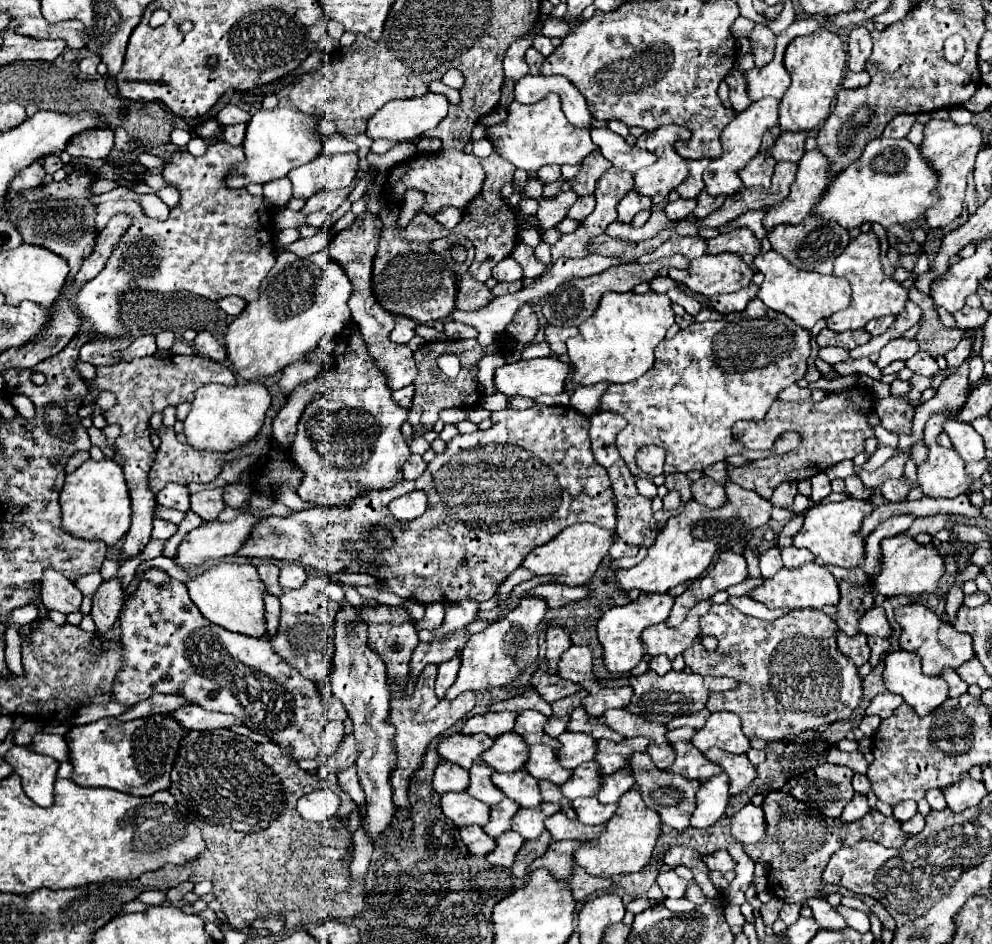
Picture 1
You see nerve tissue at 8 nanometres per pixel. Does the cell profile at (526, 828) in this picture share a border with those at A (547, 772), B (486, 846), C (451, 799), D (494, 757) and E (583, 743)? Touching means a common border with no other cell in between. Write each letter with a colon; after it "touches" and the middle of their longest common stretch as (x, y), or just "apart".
A: apart
B: apart
C: apart
D: apart
E: apart

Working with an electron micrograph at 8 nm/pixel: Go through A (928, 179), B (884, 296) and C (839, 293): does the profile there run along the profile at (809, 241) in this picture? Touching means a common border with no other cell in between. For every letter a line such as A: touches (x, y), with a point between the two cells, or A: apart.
A: touches (831, 222)
B: touches (839, 255)
C: touches (797, 267)

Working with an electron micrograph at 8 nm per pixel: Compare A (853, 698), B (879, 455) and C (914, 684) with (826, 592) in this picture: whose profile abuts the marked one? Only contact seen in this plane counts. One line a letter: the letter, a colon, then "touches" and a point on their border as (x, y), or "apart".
A: touches (807, 608)
B: apart
C: apart

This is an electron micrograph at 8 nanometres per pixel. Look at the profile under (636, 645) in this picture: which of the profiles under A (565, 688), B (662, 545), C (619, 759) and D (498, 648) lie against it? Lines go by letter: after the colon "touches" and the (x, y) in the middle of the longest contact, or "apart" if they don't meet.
A: apart
B: touches (653, 593)
C: apart
D: apart

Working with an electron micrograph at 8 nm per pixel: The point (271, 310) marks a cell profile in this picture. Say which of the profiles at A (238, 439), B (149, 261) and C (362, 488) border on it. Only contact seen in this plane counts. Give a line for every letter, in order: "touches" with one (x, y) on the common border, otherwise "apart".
A: touches (248, 381)
B: touches (262, 280)
C: touches (341, 331)

